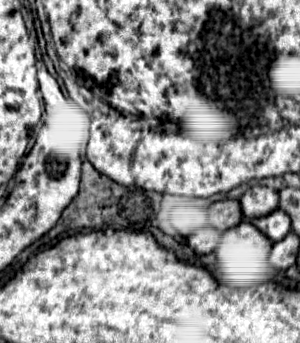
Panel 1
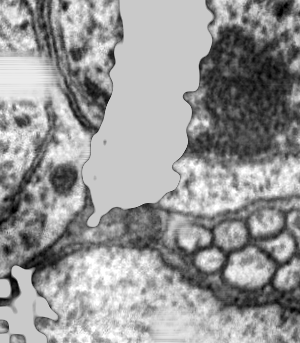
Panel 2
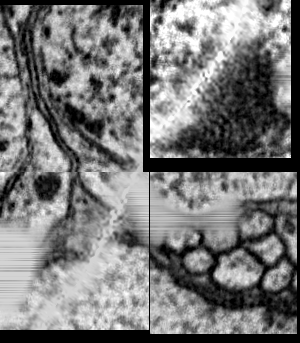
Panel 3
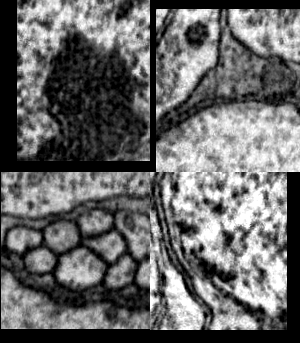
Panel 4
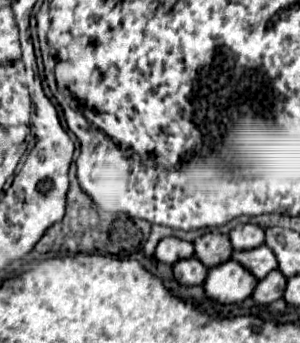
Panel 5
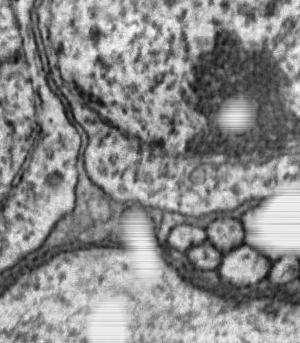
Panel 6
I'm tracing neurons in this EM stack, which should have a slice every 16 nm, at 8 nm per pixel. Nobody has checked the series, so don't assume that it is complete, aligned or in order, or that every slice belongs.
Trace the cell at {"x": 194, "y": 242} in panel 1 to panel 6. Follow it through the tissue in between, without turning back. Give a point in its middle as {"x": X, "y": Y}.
{"x": 205, "y": 257}

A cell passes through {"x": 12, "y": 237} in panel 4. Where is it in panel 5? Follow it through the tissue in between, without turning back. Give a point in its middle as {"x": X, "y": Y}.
{"x": 170, "y": 250}

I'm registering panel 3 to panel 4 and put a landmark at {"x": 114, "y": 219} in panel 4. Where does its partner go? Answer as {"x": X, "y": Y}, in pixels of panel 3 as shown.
{"x": 275, "y": 221}

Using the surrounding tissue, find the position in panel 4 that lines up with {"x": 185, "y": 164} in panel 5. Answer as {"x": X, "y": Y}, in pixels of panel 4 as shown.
{"x": 46, "y": 156}

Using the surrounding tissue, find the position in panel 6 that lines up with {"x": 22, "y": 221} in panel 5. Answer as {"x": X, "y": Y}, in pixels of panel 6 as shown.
{"x": 33, "y": 216}

